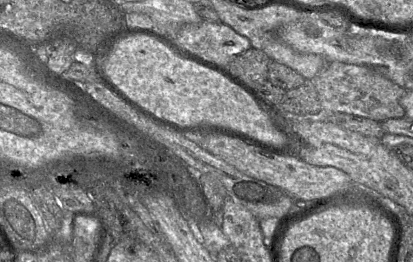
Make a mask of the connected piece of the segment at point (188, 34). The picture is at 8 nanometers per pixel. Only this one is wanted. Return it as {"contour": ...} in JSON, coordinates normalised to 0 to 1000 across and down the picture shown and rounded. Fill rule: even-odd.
{"contour":[[[501,76],[441,99],[419,153],[460,198],[545,252],[610,183],[605,153],[557,99]]]}

